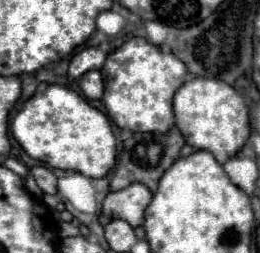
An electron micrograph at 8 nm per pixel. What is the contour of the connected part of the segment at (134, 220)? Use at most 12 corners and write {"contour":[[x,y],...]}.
{"contour":[[133,183],[109,193],[103,213],[123,219],[135,229],[153,195]]}

